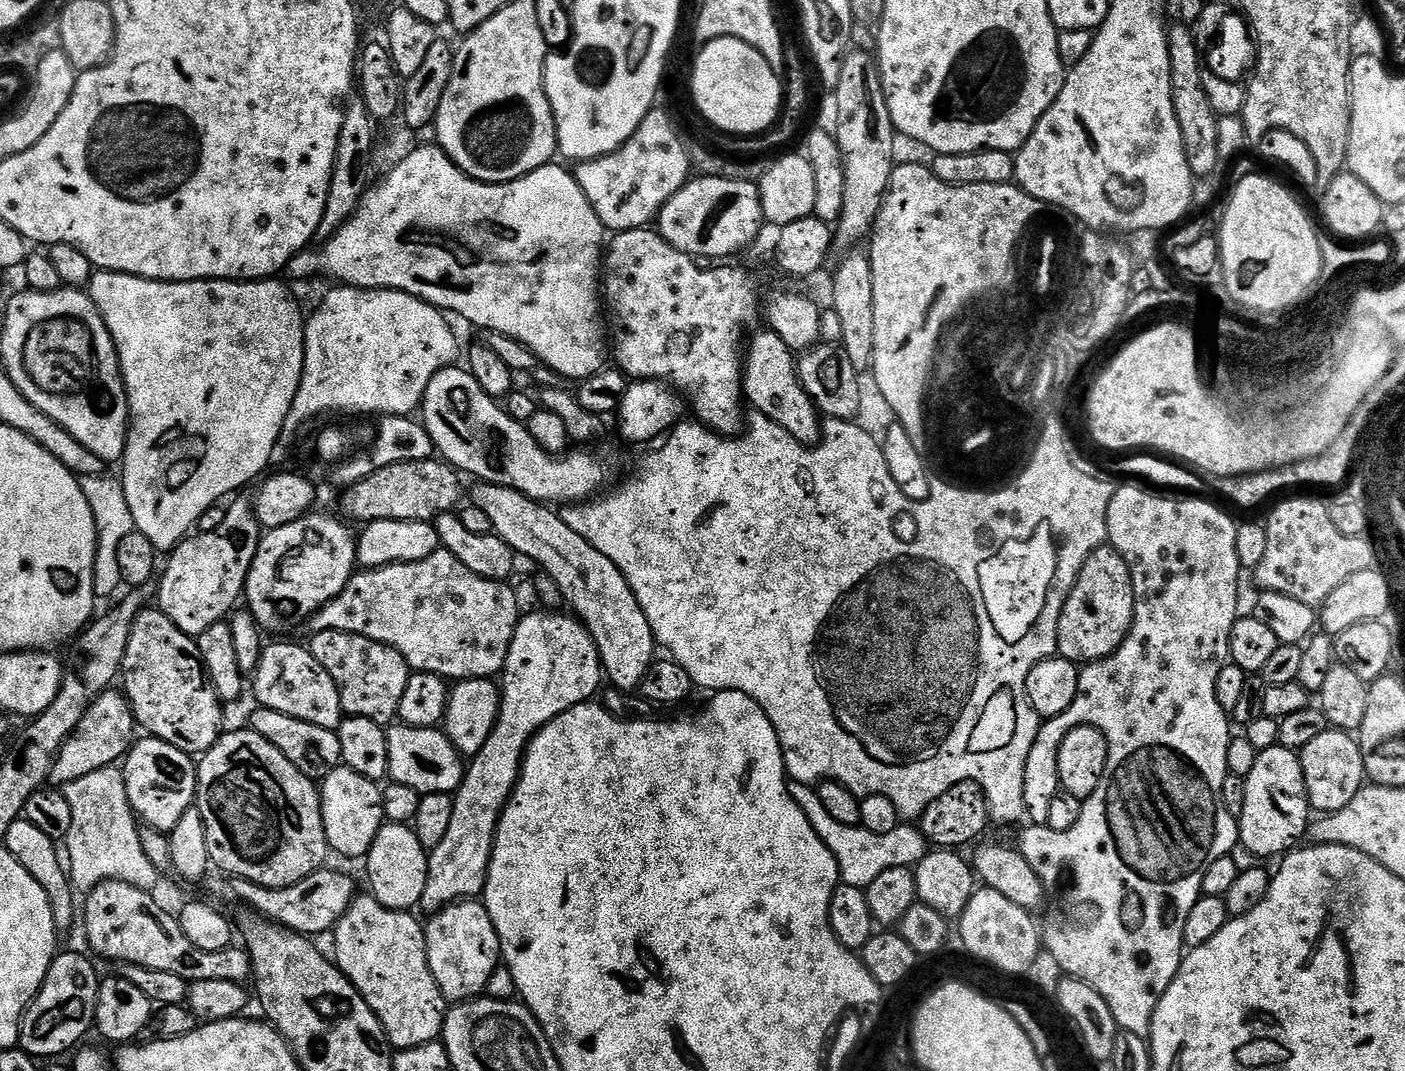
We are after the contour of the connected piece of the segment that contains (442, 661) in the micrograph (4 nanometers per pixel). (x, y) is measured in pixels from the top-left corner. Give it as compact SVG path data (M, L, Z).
M438 550L434 554L430 554L430 558L426 558L422 562L391 564L385 568L369 568L357 571L353 575L352 581L342 590L342 594L338 594L338 598L334 598L329 604L324 605L311 616L307 621L306 628L308 628L309 633L321 632L322 630L342 630L350 634L358 634L362 638L370 638L374 642L382 642L386 646L398 650L398 654L402 654L402 658L406 658L412 672L429 672L435 676L442 676L449 682L496 678L504 671L504 663L508 657L510 642L514 638L516 625L522 615L522 609L516 605L516 596L507 588L508 586L507 583L498 580L487 580L470 570L466 570L466 566L462 566L462 562L458 562L458 558L454 558L454 554Z

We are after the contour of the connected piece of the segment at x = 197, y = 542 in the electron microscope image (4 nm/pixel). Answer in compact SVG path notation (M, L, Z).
M240 494L232 502L213 532L189 535L176 545L167 557L164 573L158 576L160 611L178 626L178 630L193 638L199 638L210 626L221 623L227 617L224 615L235 606L236 599L239 601L243 597L244 583L248 581L248 571L260 545L262 529L256 520L253 501Z

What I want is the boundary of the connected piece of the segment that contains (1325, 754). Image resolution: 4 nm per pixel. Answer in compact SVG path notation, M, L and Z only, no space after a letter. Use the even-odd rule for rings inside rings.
M1329 730L1318 734L1310 746L1300 753L1300 765L1304 775L1304 785L1308 791L1308 803L1320 814L1331 814L1350 806L1360 789L1365 787L1364 763L1359 743L1349 733Z

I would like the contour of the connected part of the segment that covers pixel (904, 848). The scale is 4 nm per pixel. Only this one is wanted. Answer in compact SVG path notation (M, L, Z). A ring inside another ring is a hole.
M792 782L788 785L788 793L790 798L794 798L794 802L800 807L802 814L806 814L810 826L814 826L818 838L822 838L822 842L830 850L830 854L834 854L834 858L838 862L841 881L845 884L867 890L870 882L874 882L874 878L878 878L878 874L895 868L912 868L930 851L930 845L924 839L924 833L911 823L897 824L894 830L890 830L890 834L874 834L870 830L861 828L859 824L842 826L842 822L834 822L834 818L830 818L830 814L826 814L820 801L820 793L815 787Z

